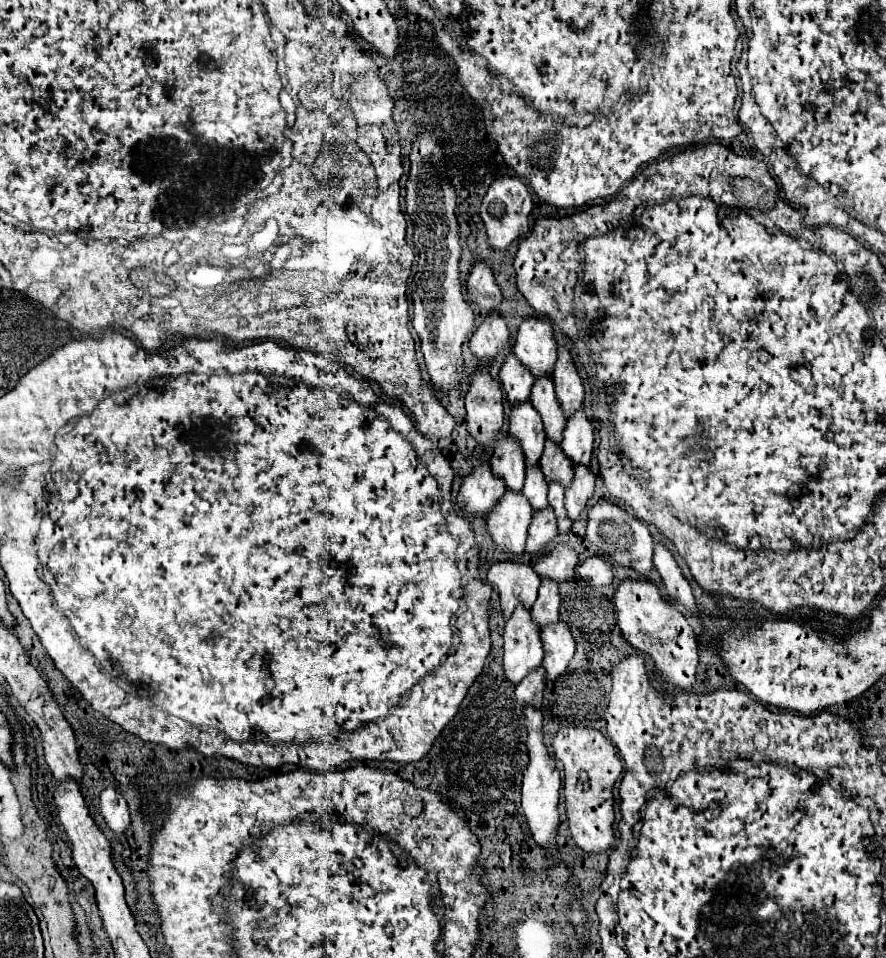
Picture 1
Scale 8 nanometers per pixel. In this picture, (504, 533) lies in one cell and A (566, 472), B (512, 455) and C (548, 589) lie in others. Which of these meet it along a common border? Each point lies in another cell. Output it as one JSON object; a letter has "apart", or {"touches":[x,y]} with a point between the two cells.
{"A":"apart","B":{"touches":[514,492]},"C":"apart"}

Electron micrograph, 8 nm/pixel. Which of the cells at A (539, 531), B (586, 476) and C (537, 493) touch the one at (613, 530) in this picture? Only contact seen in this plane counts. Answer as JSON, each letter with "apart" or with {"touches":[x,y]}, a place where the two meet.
{"A":"apart","B":{"touches":[588,505]},"C":"apart"}

